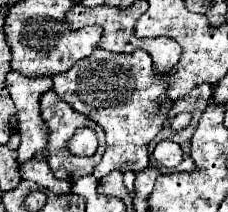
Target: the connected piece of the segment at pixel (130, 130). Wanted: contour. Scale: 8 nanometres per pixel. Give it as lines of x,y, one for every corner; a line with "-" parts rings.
96,48
88,58
78,60
68,72
52,78
54,92
76,112
94,120
106,134
106,152
94,168
94,176
98,180
112,170
140,172
148,168
148,144
164,128
174,104
168,96
170,78
172,70
154,72
152,58
146,50
112,54
100,48

